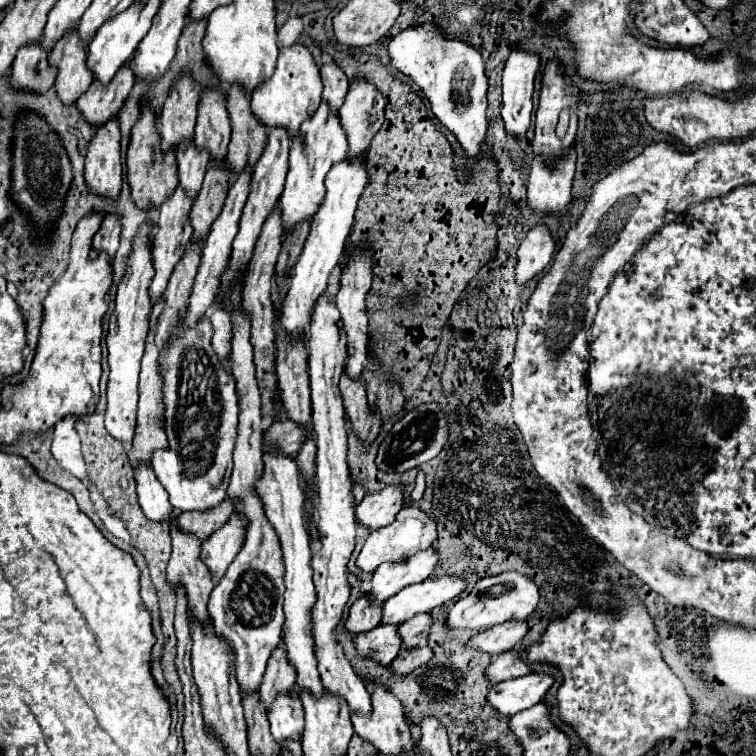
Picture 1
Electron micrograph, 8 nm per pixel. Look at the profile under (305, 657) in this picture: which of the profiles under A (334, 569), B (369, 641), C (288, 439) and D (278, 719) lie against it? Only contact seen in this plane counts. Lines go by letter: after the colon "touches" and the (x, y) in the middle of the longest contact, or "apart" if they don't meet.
A: touches (311, 620)
B: apart
C: touches (284, 453)
D: touches (293, 695)

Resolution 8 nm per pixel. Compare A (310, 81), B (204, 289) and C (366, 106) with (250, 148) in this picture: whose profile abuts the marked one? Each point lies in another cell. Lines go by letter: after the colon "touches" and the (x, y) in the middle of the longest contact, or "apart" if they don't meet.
A: touches (255, 114)
B: touches (238, 174)
C: apart

